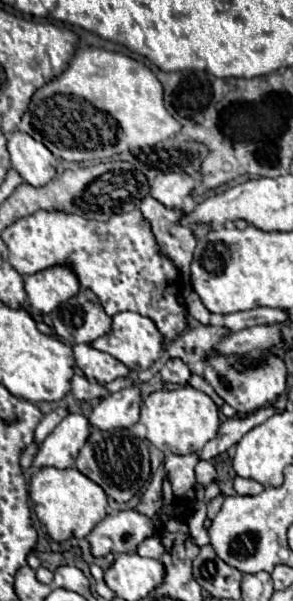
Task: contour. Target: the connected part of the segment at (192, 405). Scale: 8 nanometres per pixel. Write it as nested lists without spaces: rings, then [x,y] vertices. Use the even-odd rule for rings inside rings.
[[[185,386],[181,390],[159,390],[145,398],[141,406],[141,422],[147,426],[147,440],[161,452],[193,454],[199,452],[219,432],[219,408],[201,390]]]

